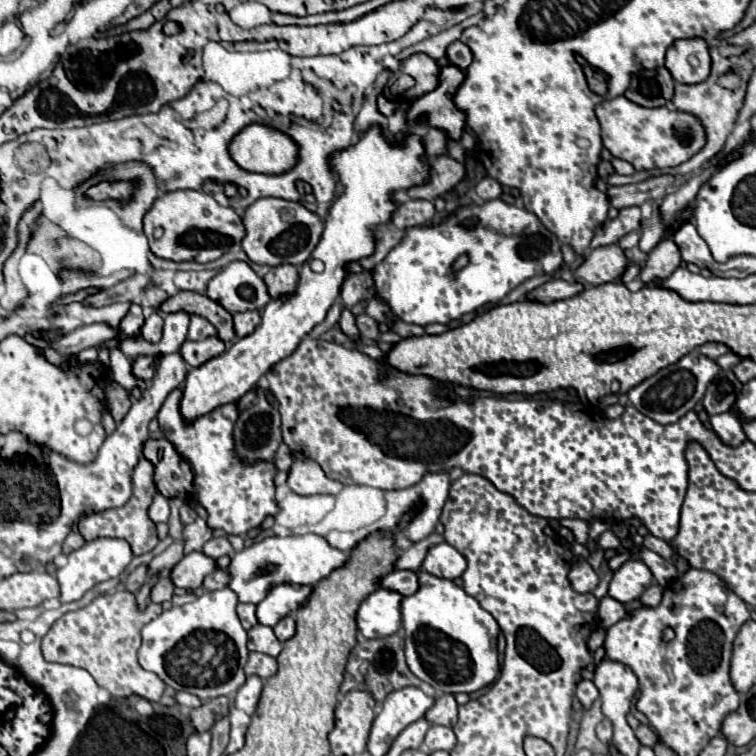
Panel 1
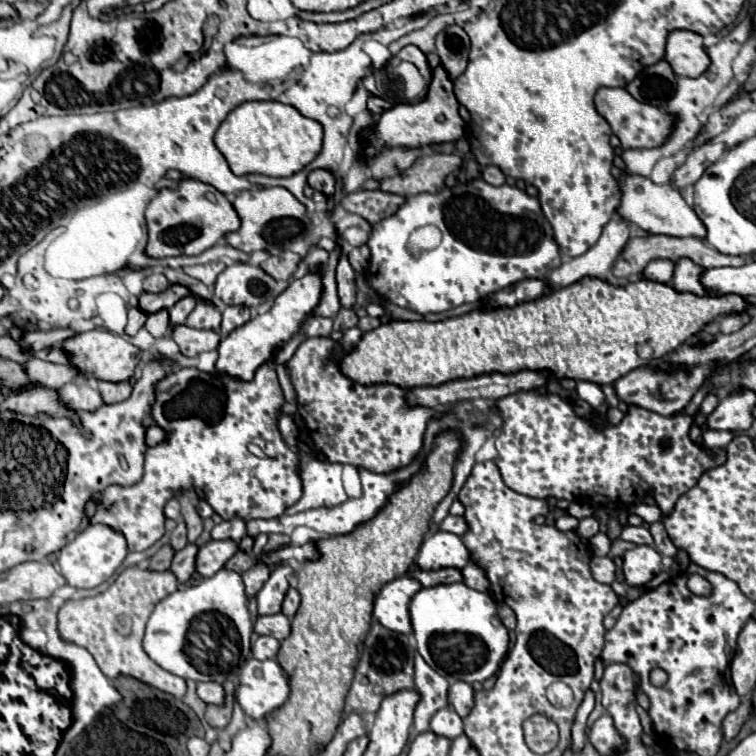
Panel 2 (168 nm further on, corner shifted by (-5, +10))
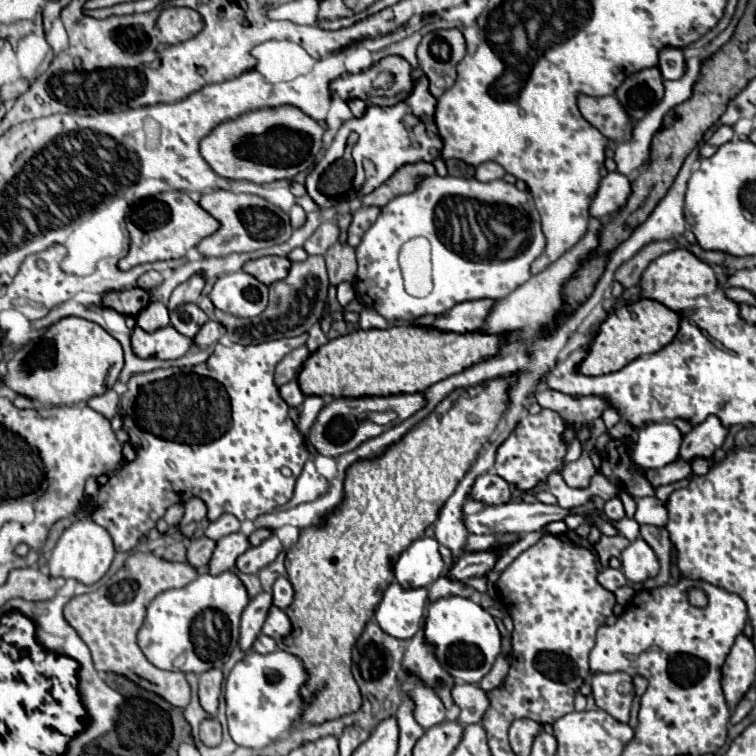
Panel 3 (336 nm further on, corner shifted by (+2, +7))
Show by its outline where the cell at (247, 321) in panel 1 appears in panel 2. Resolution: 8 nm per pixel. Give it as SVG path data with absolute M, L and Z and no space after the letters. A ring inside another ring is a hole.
M227 306L223 310L223 320L221 320L221 334L227 336L231 330L243 326L249 320L249 308L245 306Z

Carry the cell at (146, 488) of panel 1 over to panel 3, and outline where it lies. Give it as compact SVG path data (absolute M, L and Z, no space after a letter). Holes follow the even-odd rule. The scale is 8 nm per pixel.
M308 333L258 345L224 347L218 343L216 355L202 365L154 369L134 375L128 381L128 391L120 395L118 411L124 413L124 429L130 433L130 443L136 447L138 455L100 487L96 507L90 511L90 519L110 533L116 551L132 551L138 541L156 527L164 511L174 503L182 503L186 497L198 497L206 503L208 521L216 521L224 513L232 513L240 521L254 521L258 515L272 513L292 499L296 477L302 473L310 455L274 383L274 367L286 353L302 347L306 339Z

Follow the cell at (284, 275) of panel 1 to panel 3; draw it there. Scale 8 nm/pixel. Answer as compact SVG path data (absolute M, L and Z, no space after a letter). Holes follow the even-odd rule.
M260 257L254 261L248 261L244 265L244 271L254 275L264 285L272 285L274 281L280 281L290 271L290 259L288 257Z

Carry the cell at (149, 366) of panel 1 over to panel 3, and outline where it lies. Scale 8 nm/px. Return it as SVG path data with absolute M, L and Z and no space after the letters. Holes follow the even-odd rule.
M66 317L52 325L38 341L30 341L10 357L4 385L38 403L74 405L112 389L122 367L122 347L112 335L92 321Z

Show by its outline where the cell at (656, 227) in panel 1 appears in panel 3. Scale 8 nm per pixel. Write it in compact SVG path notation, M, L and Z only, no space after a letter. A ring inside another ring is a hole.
M618 171L608 173L602 179L600 189L590 205L590 215L592 217L614 215L616 211L620 211L628 203L630 195L632 195L632 181Z

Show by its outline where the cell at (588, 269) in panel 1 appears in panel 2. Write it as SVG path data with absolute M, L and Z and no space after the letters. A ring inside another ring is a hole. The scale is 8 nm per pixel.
M647 236L647 238L631 238L627 248L623 250L623 254L619 256L619 260L613 266L613 274L619 278L629 278L633 274L641 274L643 268L657 258L665 258L665 260L679 260L679 258L691 258L695 264L703 266L703 268L719 268L719 266L745 266L751 258L749 256L727 256L717 252L715 248L711 248L709 244L705 244L701 238L675 238L675 236Z

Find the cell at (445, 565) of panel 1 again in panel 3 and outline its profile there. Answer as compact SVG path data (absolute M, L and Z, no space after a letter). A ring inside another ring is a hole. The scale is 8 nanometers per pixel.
M434 537L416 539L396 561L396 581L404 589L426 587L434 583L446 569L438 547L440 543Z

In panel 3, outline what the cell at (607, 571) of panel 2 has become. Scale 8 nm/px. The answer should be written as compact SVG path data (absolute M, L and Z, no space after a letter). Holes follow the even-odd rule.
M606 567L598 573L598 583L608 589L608 591L614 591L618 587L624 587L628 583L628 579L624 579L624 573L620 569L612 569L612 567Z

